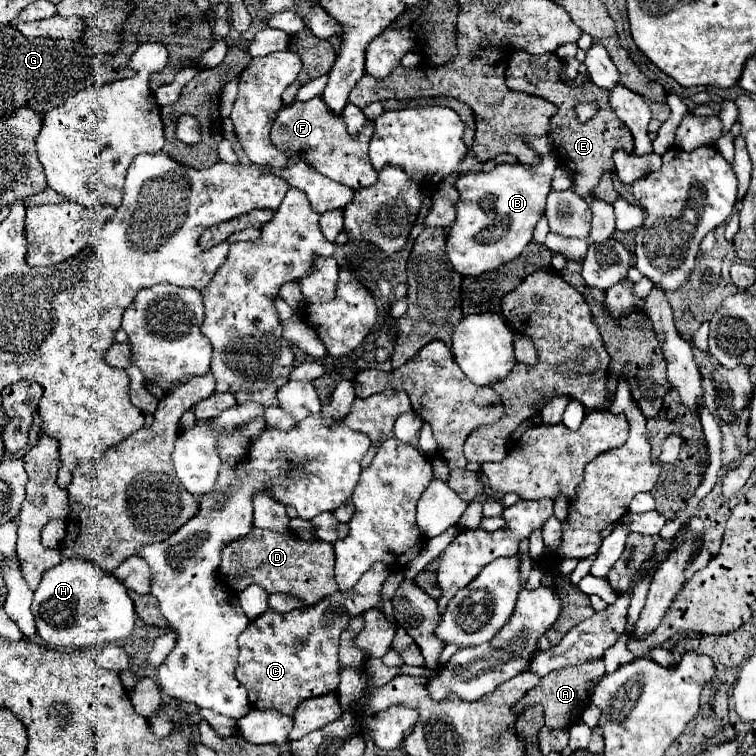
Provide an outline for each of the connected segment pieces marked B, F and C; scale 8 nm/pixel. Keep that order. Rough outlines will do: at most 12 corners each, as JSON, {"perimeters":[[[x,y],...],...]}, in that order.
{"perimeters":[[[557,156],[457,178],[447,256],[511,262],[545,212]],[[321,98],[277,114],[271,140],[353,190],[377,180],[373,124],[349,136]],[[377,562],[349,592],[265,612],[239,636],[255,708],[293,714],[339,684],[339,636],[379,604]]]}

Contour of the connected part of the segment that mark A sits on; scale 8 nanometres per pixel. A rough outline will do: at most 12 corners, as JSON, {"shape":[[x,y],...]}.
{"shape":[[601,660],[553,670],[515,706],[545,708],[545,726],[569,730],[589,706]]}

